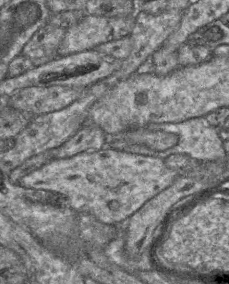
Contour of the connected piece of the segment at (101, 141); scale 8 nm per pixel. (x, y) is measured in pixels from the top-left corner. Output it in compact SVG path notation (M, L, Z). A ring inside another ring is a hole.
M86 124L61 146L49 151L52 153L52 159L63 159L82 152L100 150L105 146L107 146L106 133L96 125Z

